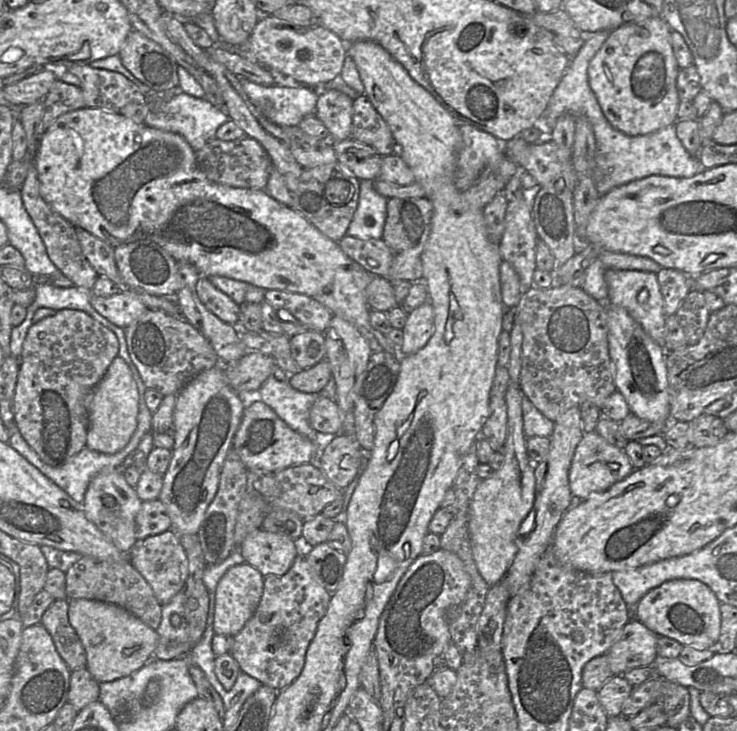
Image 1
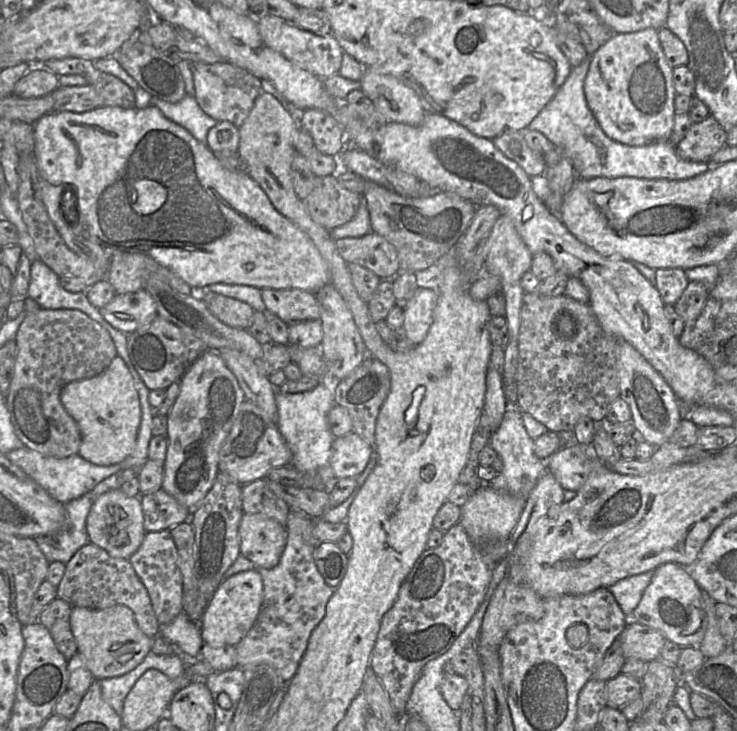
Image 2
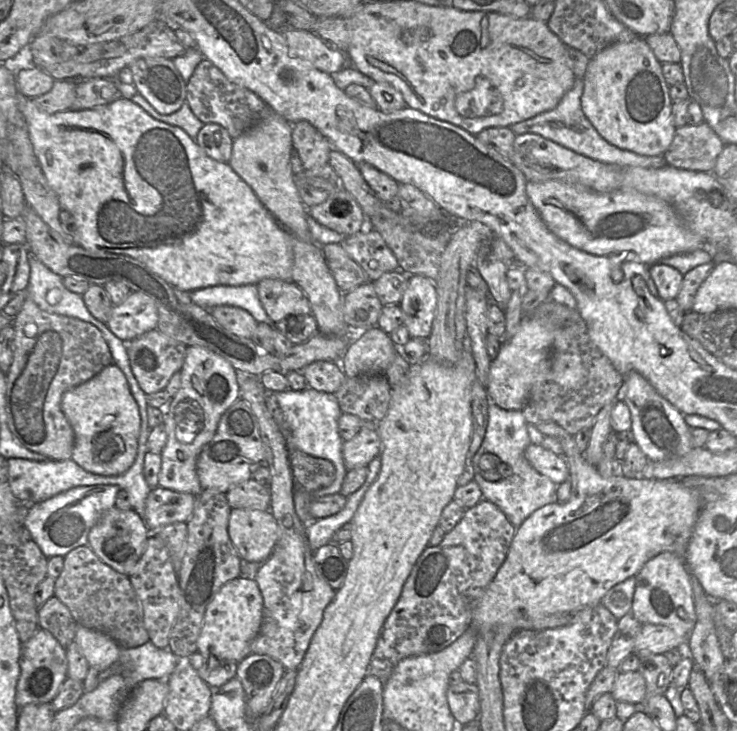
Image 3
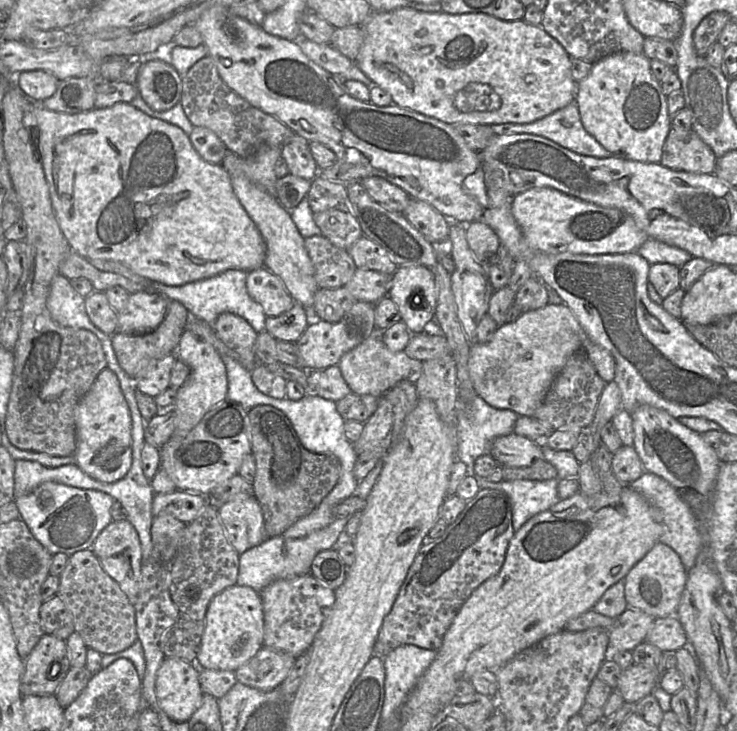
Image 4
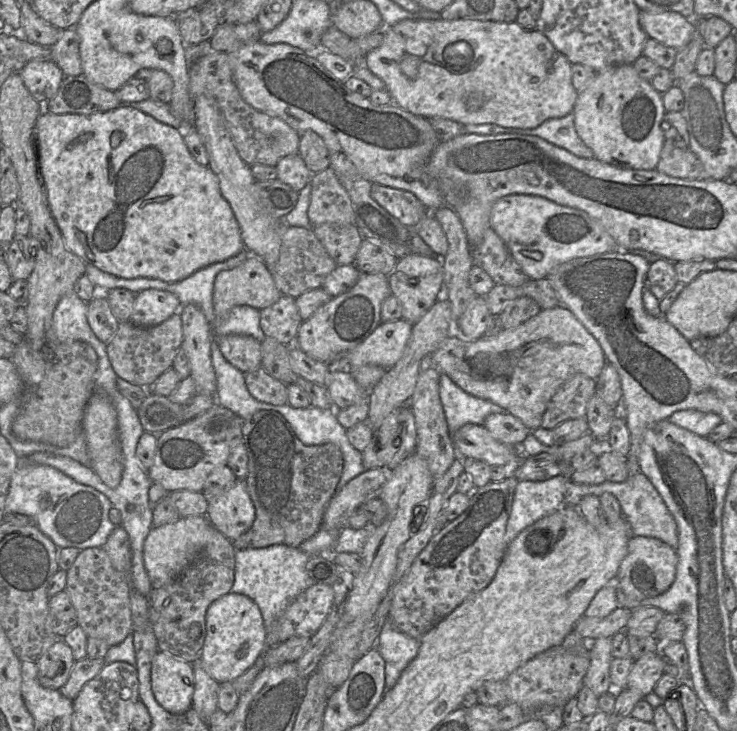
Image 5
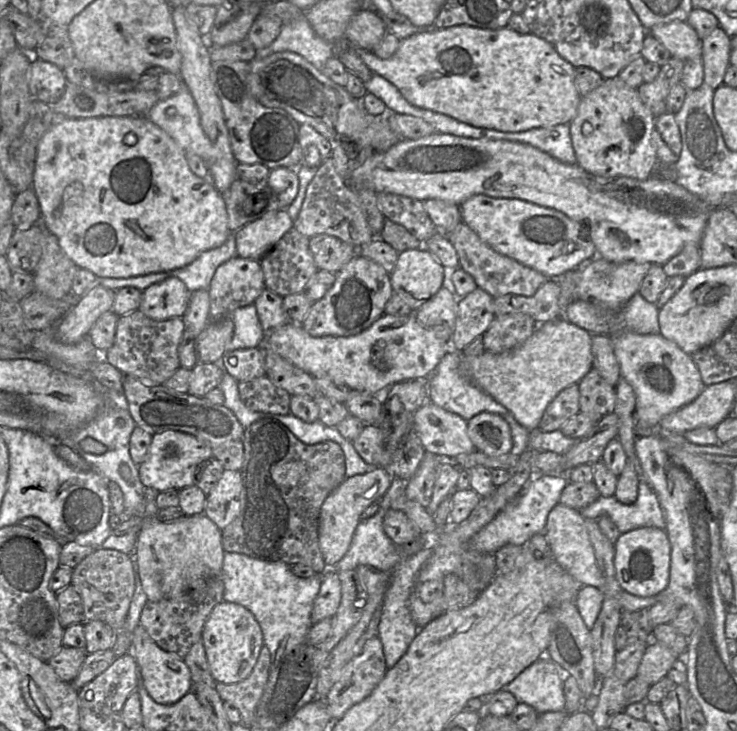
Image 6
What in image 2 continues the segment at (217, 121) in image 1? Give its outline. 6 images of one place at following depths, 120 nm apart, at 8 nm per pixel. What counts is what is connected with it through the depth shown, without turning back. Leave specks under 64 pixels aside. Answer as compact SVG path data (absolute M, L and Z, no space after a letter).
M186 60L173 62L183 78L186 95L177 103L168 103L152 96L150 106L158 108L166 119L182 126L197 141L205 144L208 131L217 121L205 114L193 97L193 63Z

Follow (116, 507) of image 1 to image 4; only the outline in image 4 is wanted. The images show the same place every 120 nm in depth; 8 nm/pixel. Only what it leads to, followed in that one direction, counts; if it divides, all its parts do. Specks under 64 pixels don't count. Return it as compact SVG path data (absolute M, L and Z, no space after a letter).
M126 519L111 521L97 536L92 551L98 557L103 570L119 584L134 606L138 599L142 570L141 544L134 526Z

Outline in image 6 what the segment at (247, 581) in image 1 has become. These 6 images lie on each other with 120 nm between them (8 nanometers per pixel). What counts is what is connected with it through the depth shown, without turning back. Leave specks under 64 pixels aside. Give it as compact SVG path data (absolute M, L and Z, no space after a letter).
M221 601L212 609L203 628L202 642L212 677L216 682L225 684L246 679L264 645L261 627L254 615L239 604L226 601Z

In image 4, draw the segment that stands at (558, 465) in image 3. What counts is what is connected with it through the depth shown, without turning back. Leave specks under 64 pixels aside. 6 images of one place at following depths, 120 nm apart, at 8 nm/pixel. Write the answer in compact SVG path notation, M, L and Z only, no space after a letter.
M517 434L501 436L493 441L490 455L507 467L528 467L545 459L541 447L532 439Z

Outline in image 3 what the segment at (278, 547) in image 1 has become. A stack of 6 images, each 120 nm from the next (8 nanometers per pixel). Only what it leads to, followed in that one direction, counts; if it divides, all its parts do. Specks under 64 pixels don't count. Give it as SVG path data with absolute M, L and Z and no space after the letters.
M232 509L228 534L241 559L263 563L279 539L279 526L269 511Z

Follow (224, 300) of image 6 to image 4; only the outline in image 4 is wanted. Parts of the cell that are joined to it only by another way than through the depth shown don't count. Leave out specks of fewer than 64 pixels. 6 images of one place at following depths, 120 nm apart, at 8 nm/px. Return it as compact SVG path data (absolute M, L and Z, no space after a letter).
M266 267L248 272L246 287L250 297L262 306L268 317L279 316L296 303L282 280Z

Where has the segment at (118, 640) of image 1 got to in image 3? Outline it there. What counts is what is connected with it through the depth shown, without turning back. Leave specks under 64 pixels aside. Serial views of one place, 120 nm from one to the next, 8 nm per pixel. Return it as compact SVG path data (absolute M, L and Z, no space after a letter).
M77 625L74 641L89 667L94 667L101 672L118 661L121 648L104 633Z

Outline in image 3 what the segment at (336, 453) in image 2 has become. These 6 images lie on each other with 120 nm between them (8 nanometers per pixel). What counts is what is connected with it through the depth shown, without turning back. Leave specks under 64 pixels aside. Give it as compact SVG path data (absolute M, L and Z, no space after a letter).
M362 428L354 438L343 443L342 454L348 471L368 466L375 457L381 456L381 439L378 430Z

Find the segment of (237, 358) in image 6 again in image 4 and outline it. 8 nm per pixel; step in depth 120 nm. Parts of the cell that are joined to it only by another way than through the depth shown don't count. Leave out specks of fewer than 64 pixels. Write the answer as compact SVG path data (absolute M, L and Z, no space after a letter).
M222 313L215 321L214 328L223 343L239 355L246 369L253 369L257 357L255 342L258 333L242 317L232 313Z

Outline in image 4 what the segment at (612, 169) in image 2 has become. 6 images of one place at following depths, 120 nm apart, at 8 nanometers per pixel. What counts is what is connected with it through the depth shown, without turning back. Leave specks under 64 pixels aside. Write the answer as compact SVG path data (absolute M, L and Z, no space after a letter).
M574 99L566 107L528 124L490 125L496 135L526 133L543 136L577 154L596 158L609 158L610 154L583 127Z

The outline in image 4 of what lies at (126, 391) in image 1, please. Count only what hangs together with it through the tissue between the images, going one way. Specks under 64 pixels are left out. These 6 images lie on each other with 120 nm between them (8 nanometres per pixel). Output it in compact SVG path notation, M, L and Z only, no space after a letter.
M106 368L75 408L76 465L92 478L115 483L132 465L132 418L116 374Z

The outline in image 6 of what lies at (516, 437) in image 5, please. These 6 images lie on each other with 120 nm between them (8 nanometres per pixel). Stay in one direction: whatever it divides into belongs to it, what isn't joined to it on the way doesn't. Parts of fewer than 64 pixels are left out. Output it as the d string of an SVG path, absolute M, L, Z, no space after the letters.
M481 412L467 421L467 433L477 451L488 456L511 452L513 441L509 424L497 414Z

